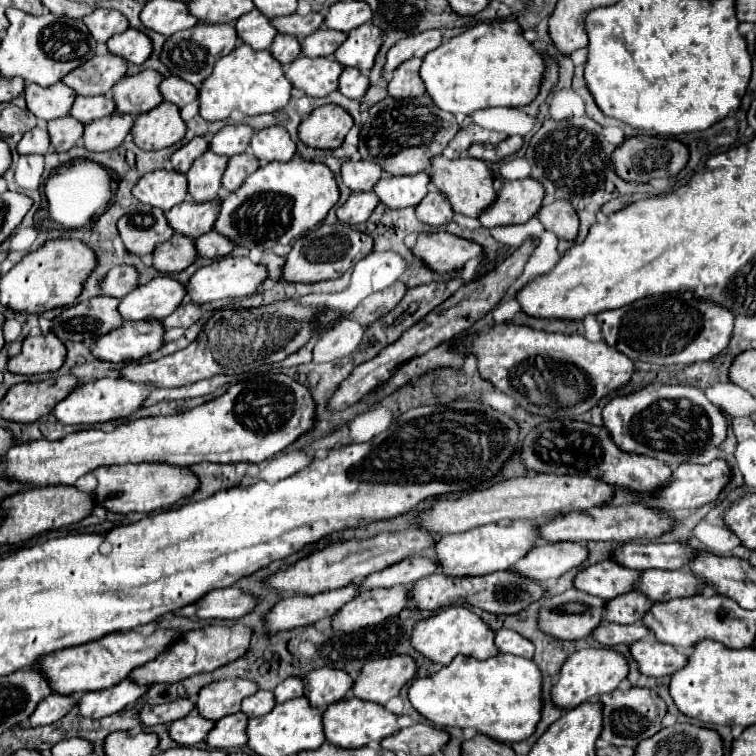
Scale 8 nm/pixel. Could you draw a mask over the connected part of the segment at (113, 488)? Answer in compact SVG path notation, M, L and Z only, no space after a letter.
M140 463L140 465L112 465L94 469L98 489L94 491L96 503L114 513L150 513L164 507L174 507L180 499L194 495L200 489L200 479L190 467L170 463Z

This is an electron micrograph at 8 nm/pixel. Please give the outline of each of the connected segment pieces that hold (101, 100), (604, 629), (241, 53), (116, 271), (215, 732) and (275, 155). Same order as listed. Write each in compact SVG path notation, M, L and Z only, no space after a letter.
M98 95L98 97L78 97L72 105L70 115L82 123L90 123L94 119L112 115L116 111L114 99L110 95Z
M602 623L594 633L594 639L598 639L602 645L618 645L618 643L626 643L632 645L634 641L652 637L654 633L650 633L650 629L646 629L646 625L642 623L634 623L634 625L618 625L618 623Z
M238 45L232 53L228 53L226 57L222 57L212 75L202 83L200 87L200 115L208 121L220 121L220 119L228 119L232 111L242 111L244 115L262 115L262 113L274 113L284 109L290 99L292 99L292 85L284 75L284 65L274 61L274 55L268 51L254 51L250 49L250 45Z
M118 265L118 267L110 269L108 277L104 279L102 293L122 299L122 297L126 297L126 293L130 293L130 289L134 289L134 285L138 285L138 277L140 277L140 273L136 271L136 267Z
M240 711L230 717L222 717L216 721L216 727L208 733L208 747L212 749L228 749L228 747L242 747L246 745L246 725L248 717Z
M280 125L266 127L252 137L250 149L262 163L270 161L290 161L296 153L296 143L290 139L288 131Z

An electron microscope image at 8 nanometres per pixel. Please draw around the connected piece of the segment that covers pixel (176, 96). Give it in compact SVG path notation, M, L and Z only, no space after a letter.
M168 77L160 85L164 101L172 101L178 107L184 107L190 101L198 99L198 87L190 85L188 81L182 81L178 77Z

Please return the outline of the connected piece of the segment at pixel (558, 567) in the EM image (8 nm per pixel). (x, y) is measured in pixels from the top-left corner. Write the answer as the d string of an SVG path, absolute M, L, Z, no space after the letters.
M540 541L518 565L514 571L518 571L524 577L536 579L540 583L554 581L560 575L564 575L570 569L578 569L586 559L590 551L584 543L544 543Z

